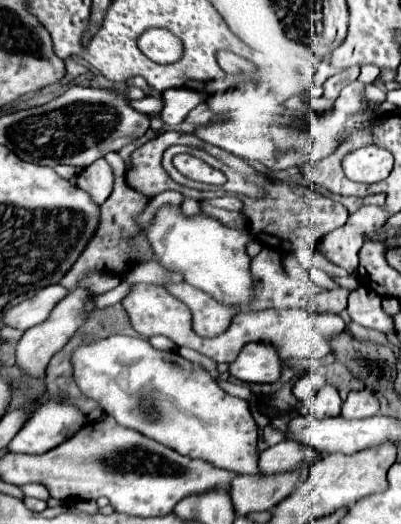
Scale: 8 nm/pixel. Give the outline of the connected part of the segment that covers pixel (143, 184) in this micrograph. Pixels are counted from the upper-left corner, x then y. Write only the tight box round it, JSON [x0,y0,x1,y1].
[127,131,249,199]

